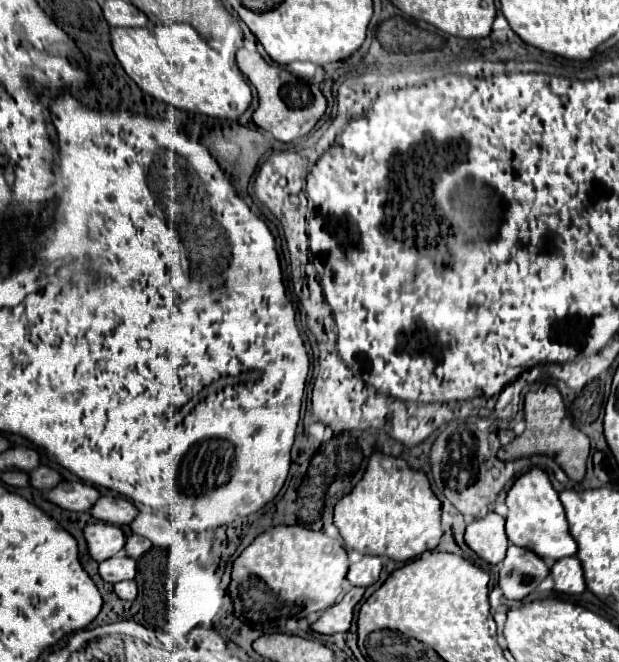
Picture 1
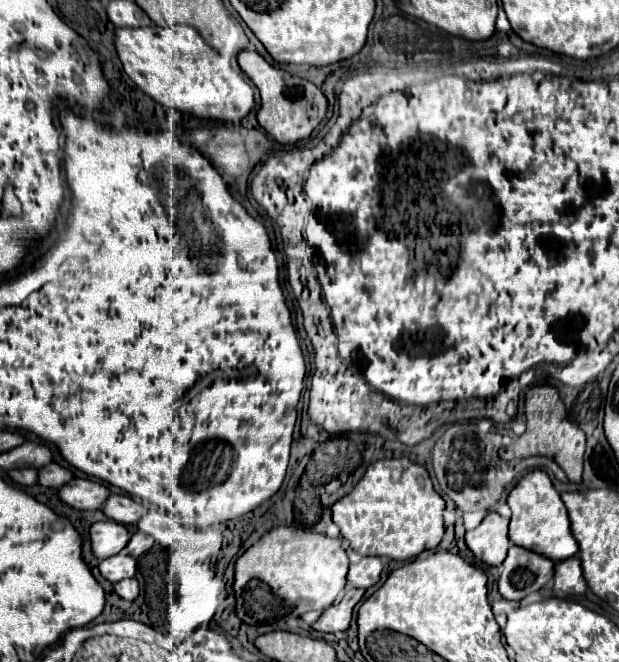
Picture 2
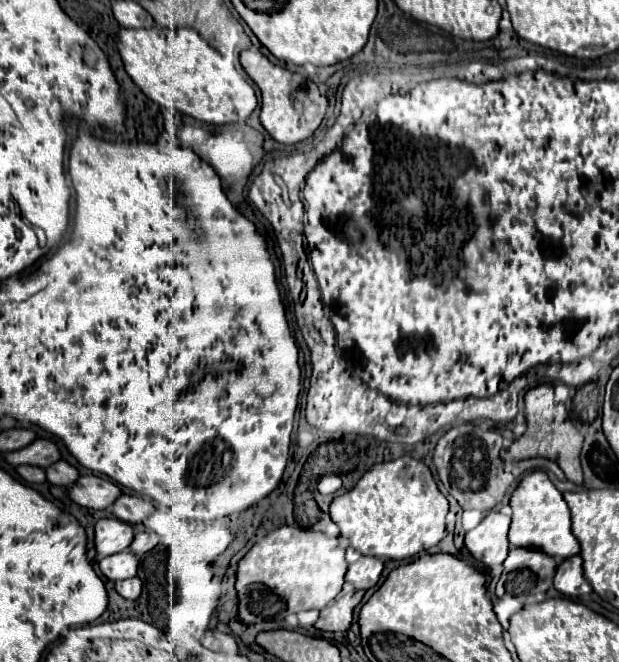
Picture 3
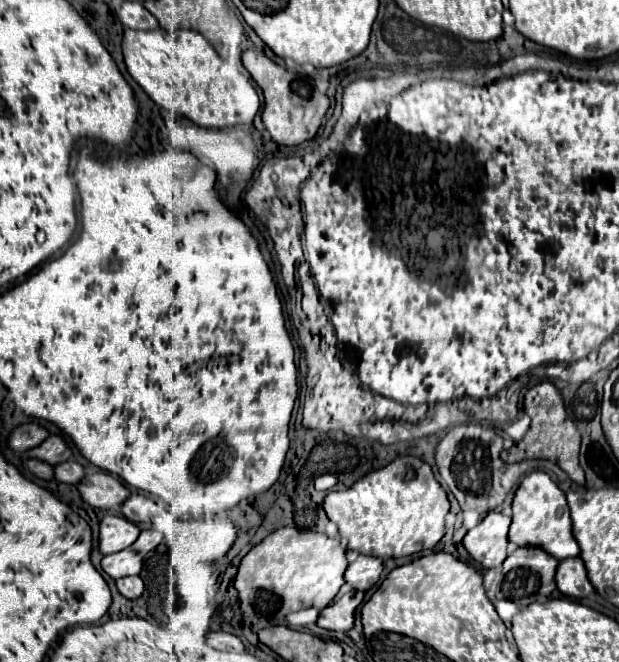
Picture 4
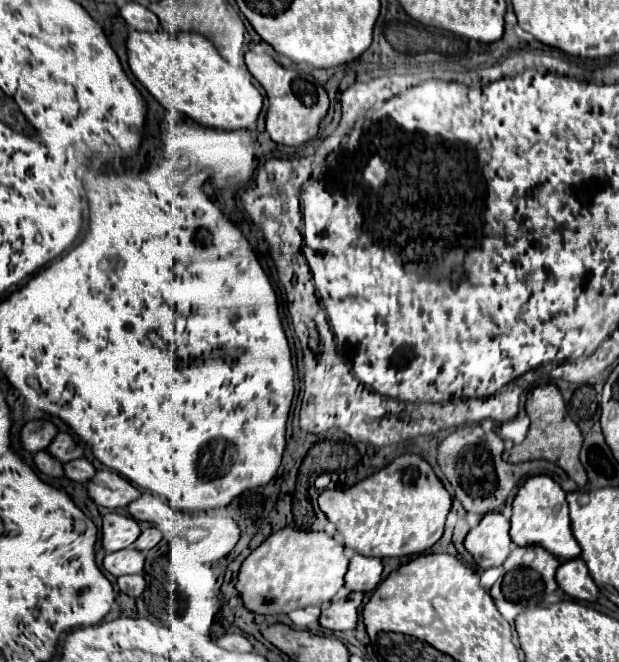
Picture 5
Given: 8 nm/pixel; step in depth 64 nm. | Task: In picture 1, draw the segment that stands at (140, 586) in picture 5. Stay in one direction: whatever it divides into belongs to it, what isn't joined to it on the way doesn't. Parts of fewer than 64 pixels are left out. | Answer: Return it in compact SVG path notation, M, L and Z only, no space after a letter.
M124 580L114 584L114 592L122 598L122 600L134 600L136 598L136 582L134 580Z

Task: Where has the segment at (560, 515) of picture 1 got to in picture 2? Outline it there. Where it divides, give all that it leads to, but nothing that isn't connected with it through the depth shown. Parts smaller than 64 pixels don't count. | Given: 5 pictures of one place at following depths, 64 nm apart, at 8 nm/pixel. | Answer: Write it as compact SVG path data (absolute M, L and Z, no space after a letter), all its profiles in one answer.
M542 470L528 472L508 494L508 506L512 510L512 518L510 518L510 542L512 544L538 552L542 556L548 556L554 562L576 556L578 542L574 540L570 532L566 506L560 494L556 492L556 488L552 486L546 472Z

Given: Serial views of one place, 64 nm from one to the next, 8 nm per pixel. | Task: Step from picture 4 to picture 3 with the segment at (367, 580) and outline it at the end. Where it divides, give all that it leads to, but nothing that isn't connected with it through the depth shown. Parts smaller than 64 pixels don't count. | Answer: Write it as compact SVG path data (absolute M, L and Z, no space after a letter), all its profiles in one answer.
M362 556L358 562L348 566L346 580L358 590L368 590L368 588L376 586L376 582L380 580L382 568L384 568L384 564L382 564L380 558Z

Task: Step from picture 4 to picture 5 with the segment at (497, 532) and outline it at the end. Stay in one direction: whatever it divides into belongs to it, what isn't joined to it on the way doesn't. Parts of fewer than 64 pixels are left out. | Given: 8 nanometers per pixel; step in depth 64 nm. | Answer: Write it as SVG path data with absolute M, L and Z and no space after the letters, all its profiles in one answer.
M488 512L478 526L474 526L464 546L474 556L476 564L486 570L492 566L502 566L510 554L510 536L508 520L500 512Z

